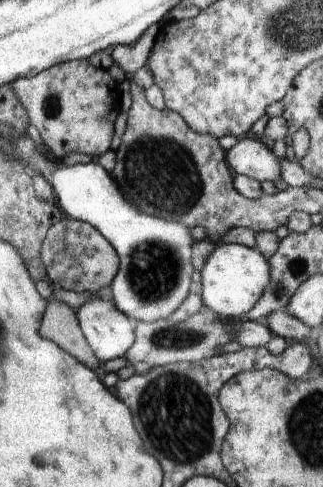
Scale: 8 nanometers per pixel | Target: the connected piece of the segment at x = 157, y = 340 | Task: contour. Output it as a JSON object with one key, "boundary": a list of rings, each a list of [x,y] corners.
{"boundary":[[[198,312],[188,320],[181,322],[170,319],[158,320],[157,322],[138,322],[137,341],[126,353],[126,359],[129,364],[134,365],[138,361],[146,361],[152,366],[163,366],[178,362],[201,362],[208,360],[214,354],[214,349],[220,347],[233,339],[233,332],[229,331],[229,325],[232,321],[226,321],[224,327],[212,319],[208,322],[208,313]]]}

